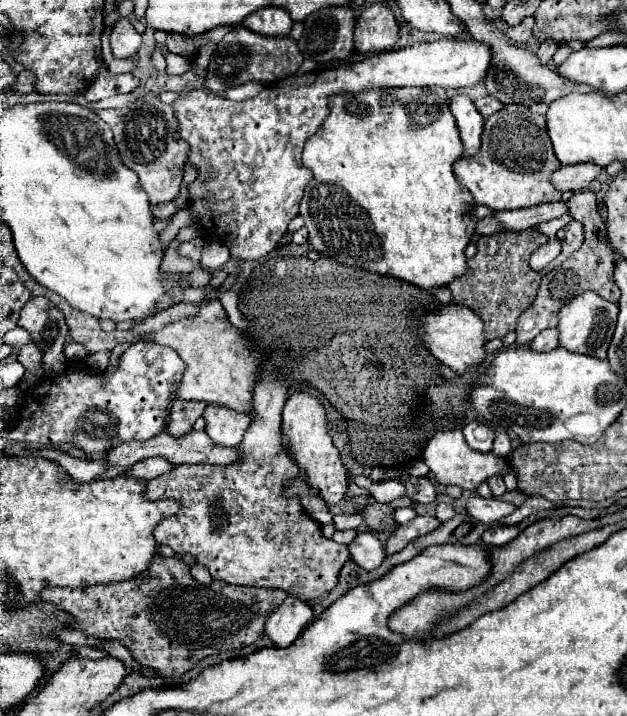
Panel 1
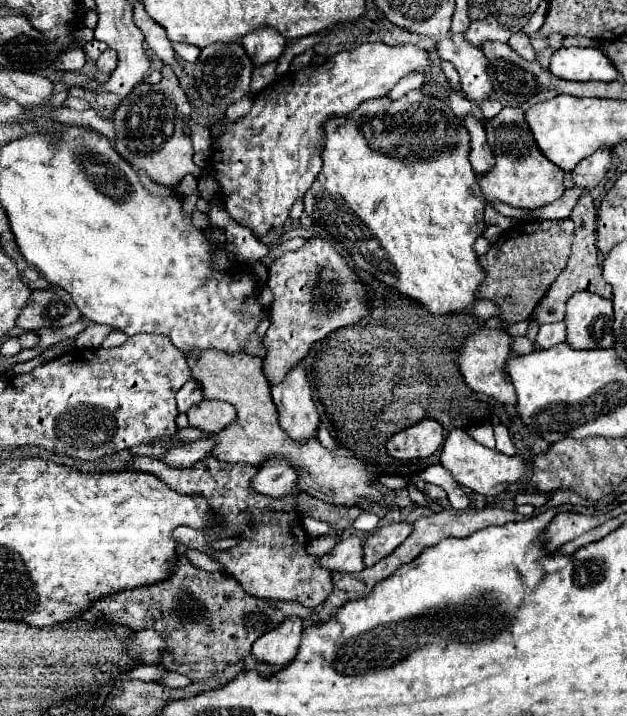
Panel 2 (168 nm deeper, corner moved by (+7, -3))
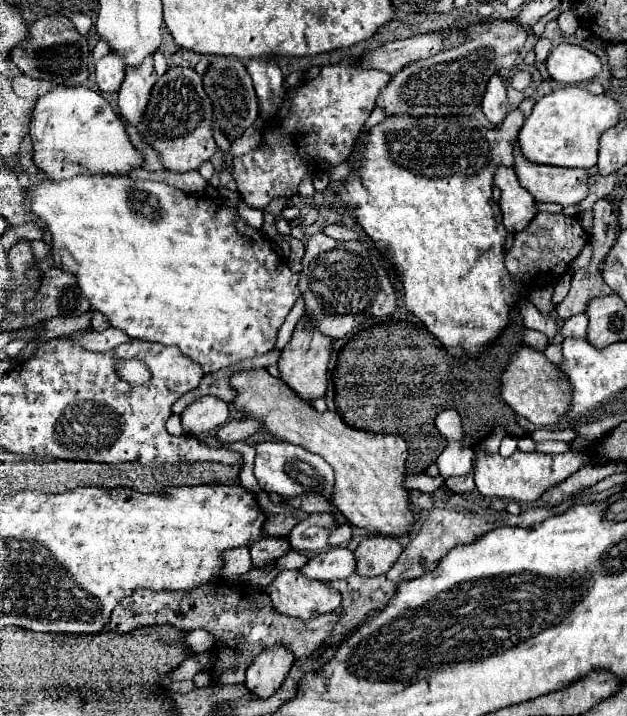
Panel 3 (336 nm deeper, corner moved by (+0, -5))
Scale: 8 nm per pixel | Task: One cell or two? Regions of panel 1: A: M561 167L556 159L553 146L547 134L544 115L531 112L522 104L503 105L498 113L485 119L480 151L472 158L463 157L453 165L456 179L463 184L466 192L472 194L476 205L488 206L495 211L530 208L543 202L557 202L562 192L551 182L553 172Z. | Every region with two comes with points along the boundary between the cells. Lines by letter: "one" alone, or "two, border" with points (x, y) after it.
A: one

